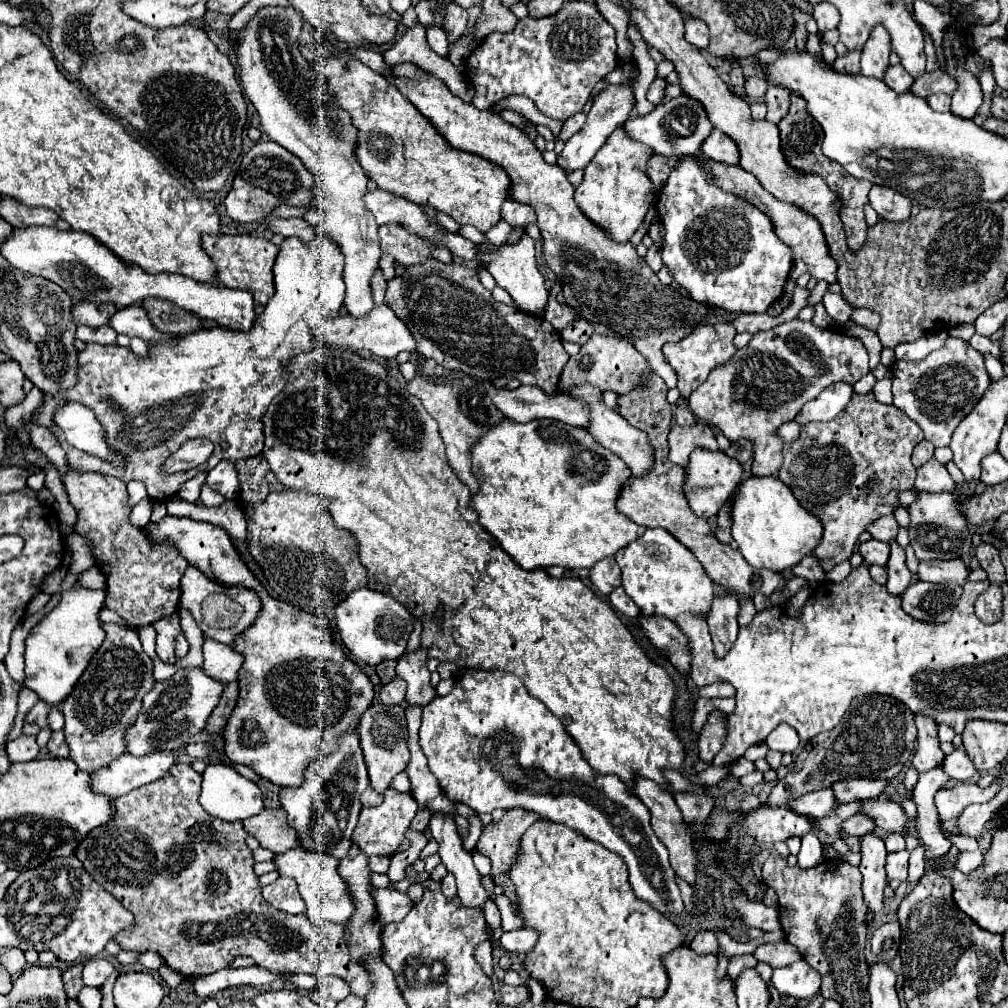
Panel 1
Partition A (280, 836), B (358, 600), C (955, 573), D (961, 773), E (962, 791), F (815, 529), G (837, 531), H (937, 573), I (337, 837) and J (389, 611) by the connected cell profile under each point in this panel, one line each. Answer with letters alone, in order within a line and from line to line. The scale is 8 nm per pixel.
A
B J
C H
D
E
F
G
I

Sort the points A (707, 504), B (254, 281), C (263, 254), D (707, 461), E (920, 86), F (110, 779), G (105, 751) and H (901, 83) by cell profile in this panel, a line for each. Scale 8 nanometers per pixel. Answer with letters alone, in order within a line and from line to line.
A D
B C
E
F
G
H

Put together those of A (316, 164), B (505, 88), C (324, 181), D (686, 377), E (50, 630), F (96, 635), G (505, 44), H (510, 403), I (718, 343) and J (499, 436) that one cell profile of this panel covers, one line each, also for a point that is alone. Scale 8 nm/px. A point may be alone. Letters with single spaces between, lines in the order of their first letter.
A C
B G
D I
E F
H
J

